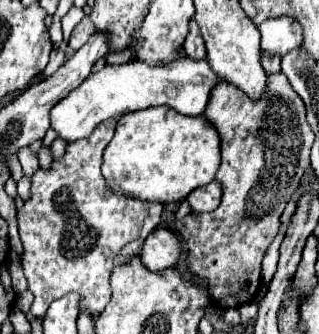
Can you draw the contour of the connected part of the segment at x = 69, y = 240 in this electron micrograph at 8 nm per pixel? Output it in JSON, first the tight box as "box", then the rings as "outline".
{"box":[17,117,163,315],"outline":[[[117,117],[97,127],[91,137],[69,143],[65,155],[59,161],[51,163],[49,173],[39,169],[31,179],[31,199],[25,201],[25,205],[19,209],[17,223],[25,249],[23,271],[29,283],[29,291],[35,295],[35,301],[31,305],[33,315],[43,315],[45,307],[49,307],[55,299],[61,299],[71,291],[83,297],[83,311],[89,311],[91,315],[101,313],[101,309],[105,309],[105,305],[109,303],[109,275],[113,273],[113,267],[129,263],[133,257],[137,257],[145,237],[160,224],[163,212],[161,203],[115,195],[111,193],[101,175],[101,155],[113,137],[115,121]]]}

